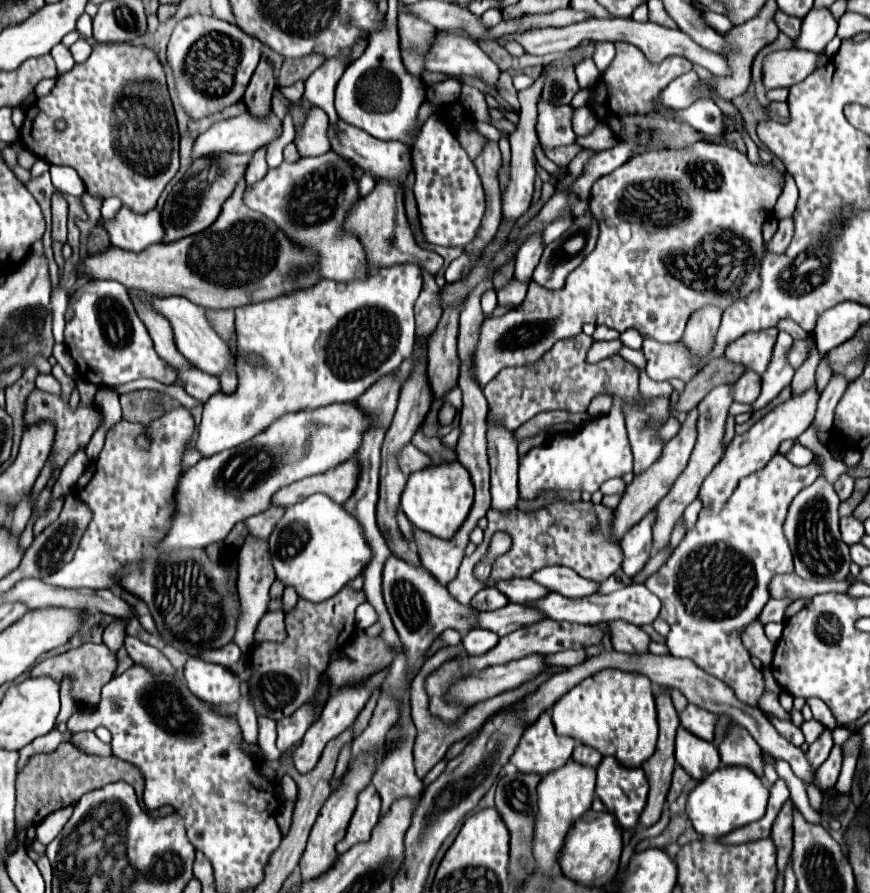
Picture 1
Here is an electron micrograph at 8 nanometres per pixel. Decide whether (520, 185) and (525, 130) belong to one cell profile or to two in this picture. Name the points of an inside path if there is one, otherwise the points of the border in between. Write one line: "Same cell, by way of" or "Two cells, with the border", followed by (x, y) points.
Same cell, by way of (523, 168)

